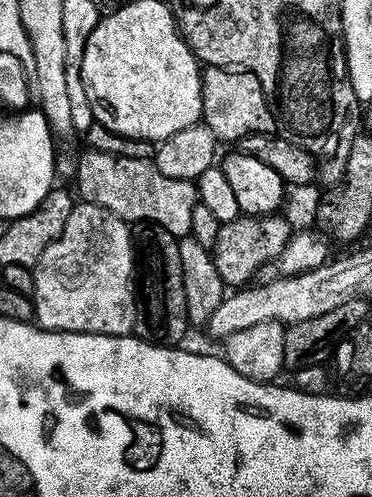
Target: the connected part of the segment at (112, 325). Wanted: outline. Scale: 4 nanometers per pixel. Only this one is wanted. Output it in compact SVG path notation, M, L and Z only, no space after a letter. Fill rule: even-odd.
M78 202L67 220L67 229L43 253L33 271L35 277L35 323L43 331L76 335L133 335L137 320L133 232L130 224L94 204Z

